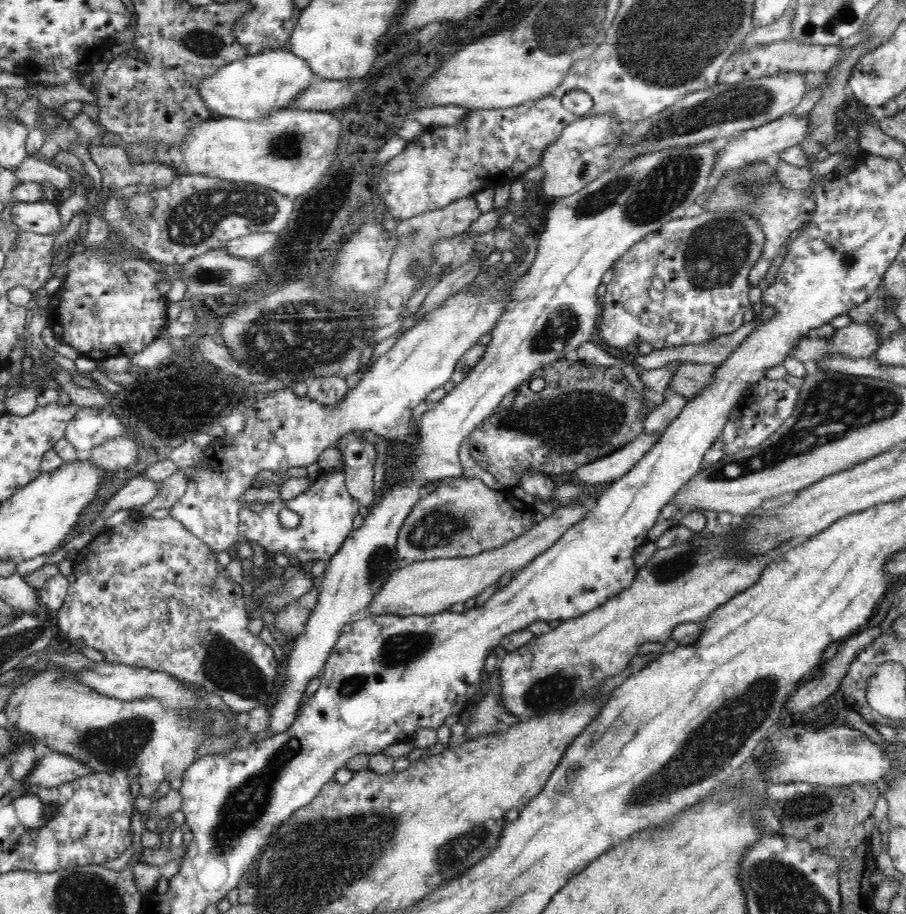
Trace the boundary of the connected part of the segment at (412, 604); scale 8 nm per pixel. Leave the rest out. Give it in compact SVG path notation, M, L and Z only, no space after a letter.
M585 498L581 502L570 506L557 506L554 512L542 522L536 523L528 532L521 534L517 539L509 540L505 545L493 548L483 553L462 558L439 558L436 560L414 562L404 568L397 568L384 582L382 590L372 600L372 604L364 612L358 612L352 620L364 618L376 613L383 615L431 615L448 611L452 604L466 602L482 594L488 586L496 584L502 574L518 572L526 564L532 562L536 556L548 550L576 521L585 517L593 505L594 499Z

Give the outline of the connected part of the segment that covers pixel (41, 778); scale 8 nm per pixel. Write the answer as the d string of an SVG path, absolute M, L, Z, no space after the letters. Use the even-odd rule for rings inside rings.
M52 751L40 757L36 761L33 771L30 771L25 778L25 782L20 782L18 785L28 789L34 786L51 788L51 786L70 782L72 779L90 773L94 773L91 768L85 764L79 764L69 754Z

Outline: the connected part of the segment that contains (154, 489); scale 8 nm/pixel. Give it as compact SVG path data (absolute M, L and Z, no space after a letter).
M137 475L122 485L122 488L108 500L100 512L100 517L107 519L117 510L129 510L134 506L148 504L160 490L162 483L154 482L147 477Z

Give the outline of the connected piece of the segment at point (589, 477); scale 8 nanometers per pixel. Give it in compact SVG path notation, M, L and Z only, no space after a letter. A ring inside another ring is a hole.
M662 431L639 434L627 445L612 451L609 456L570 471L570 480L588 486L594 483L618 480L647 454L647 451L656 444L656 440L662 434Z

